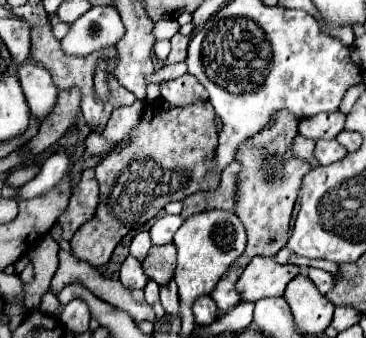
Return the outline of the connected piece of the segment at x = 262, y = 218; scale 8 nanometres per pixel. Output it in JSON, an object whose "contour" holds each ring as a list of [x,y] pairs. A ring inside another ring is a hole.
{"contour":[[[276,112],[272,118],[276,118],[274,124],[268,124],[248,144],[244,144],[240,152],[236,152],[236,160],[242,162],[236,198],[236,216],[246,228],[248,246],[240,256],[240,260],[232,264],[228,276],[224,276],[224,280],[220,280],[220,284],[216,284],[216,288],[212,290],[212,298],[218,304],[220,312],[228,312],[236,304],[240,304],[242,298],[236,292],[236,282],[244,272],[244,268],[250,264],[250,260],[254,256],[274,256],[280,248],[286,246],[298,188],[304,174],[310,172],[310,164],[294,158],[290,152],[290,142],[298,132],[298,118],[292,116],[290,112]]]}

